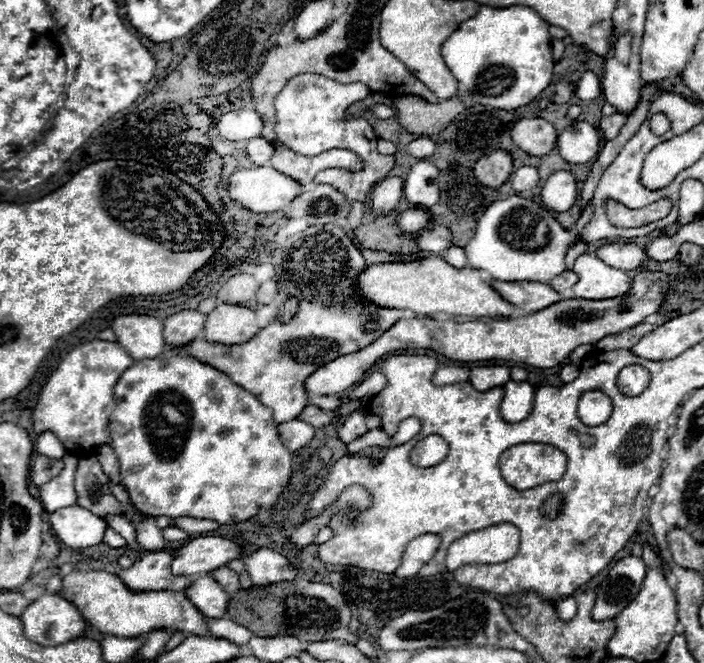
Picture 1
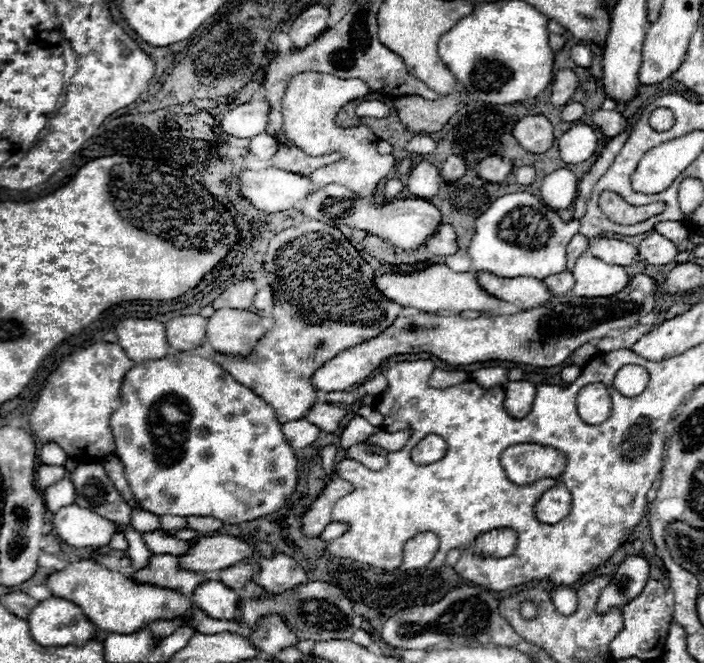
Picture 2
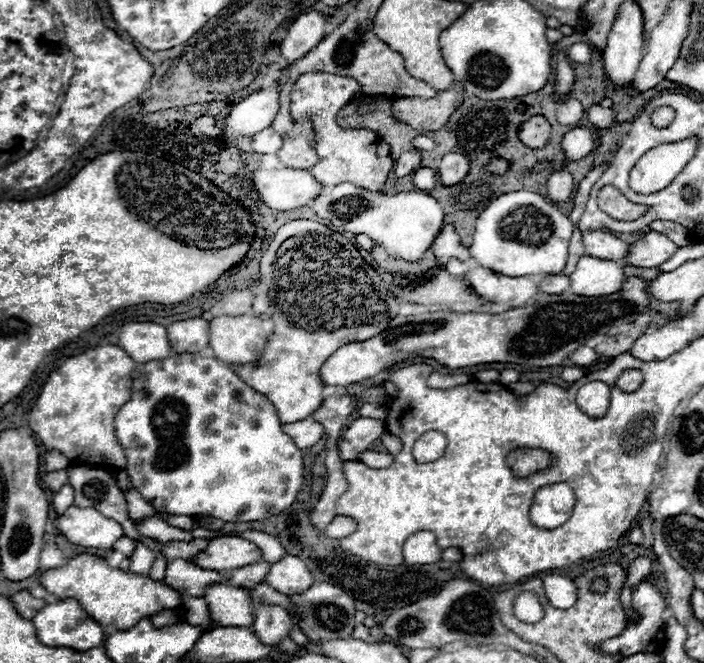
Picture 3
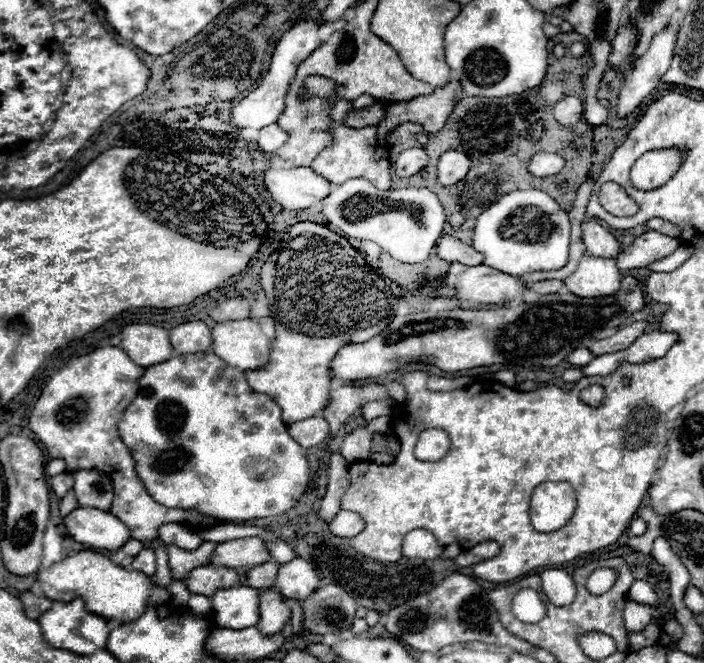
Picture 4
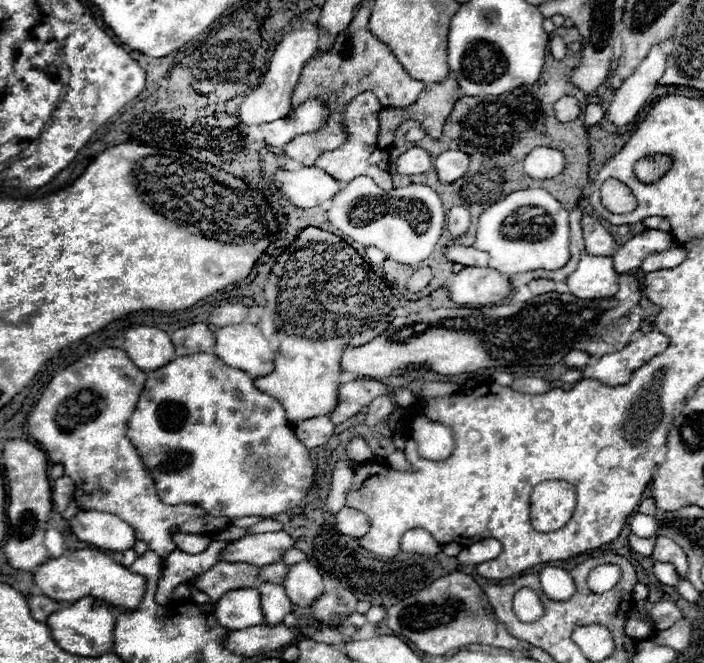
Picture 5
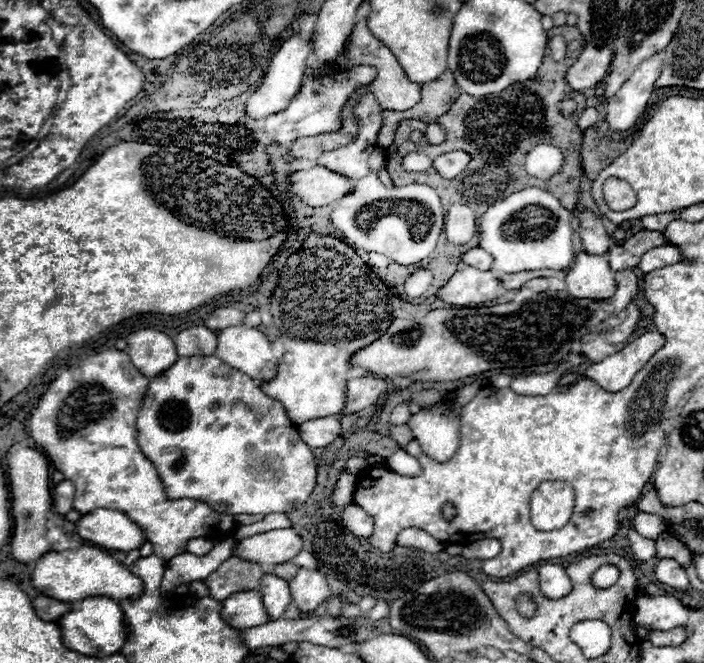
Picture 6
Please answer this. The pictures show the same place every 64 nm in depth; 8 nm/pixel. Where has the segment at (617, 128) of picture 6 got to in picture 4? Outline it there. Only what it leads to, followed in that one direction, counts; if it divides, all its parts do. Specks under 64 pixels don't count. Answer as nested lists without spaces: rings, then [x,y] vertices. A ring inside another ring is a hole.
[[[668,28],[660,36],[654,36],[648,52],[638,60],[632,74],[628,74],[624,80],[624,88],[614,106],[618,118],[626,118],[628,114],[632,114],[640,106],[640,102],[644,102],[644,98],[660,84],[660,78],[668,70],[674,56],[674,40],[674,28]]]

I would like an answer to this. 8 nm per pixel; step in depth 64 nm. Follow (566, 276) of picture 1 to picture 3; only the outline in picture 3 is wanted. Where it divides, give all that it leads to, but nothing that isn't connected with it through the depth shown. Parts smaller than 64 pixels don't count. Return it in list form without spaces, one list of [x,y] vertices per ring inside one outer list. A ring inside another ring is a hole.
[[[546,276],[544,280],[544,286],[550,290],[550,292],[544,292],[544,294],[562,294],[568,288],[568,276]]]

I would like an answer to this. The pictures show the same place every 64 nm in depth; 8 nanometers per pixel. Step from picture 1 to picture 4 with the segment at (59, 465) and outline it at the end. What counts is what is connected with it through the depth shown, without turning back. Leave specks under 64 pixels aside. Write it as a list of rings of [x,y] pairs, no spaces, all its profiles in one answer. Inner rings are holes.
[[[62,472],[58,476],[48,478],[48,484],[50,484],[50,490],[52,490],[52,498],[60,502],[66,496],[66,492],[74,488],[74,478],[68,472]]]

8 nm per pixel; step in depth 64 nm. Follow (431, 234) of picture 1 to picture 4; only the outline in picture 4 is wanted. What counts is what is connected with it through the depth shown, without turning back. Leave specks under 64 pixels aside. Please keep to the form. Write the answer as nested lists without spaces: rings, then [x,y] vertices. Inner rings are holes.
[[[444,236],[436,244],[436,254],[446,262],[460,262],[466,266],[480,266],[484,264],[484,254],[476,252],[472,246],[460,242],[454,236]]]

